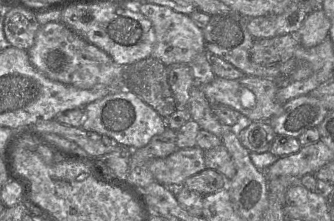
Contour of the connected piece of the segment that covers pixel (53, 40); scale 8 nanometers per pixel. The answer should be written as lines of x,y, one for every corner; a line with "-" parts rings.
60,22
40,25
34,44
27,50
32,65
47,78
79,89
92,89
97,85
125,89
125,67
116,64
103,50

